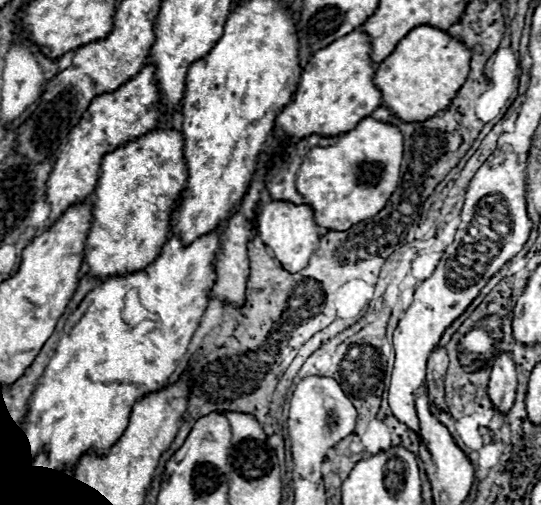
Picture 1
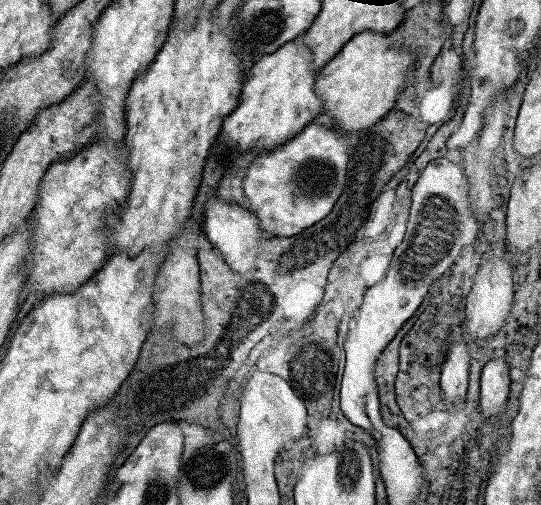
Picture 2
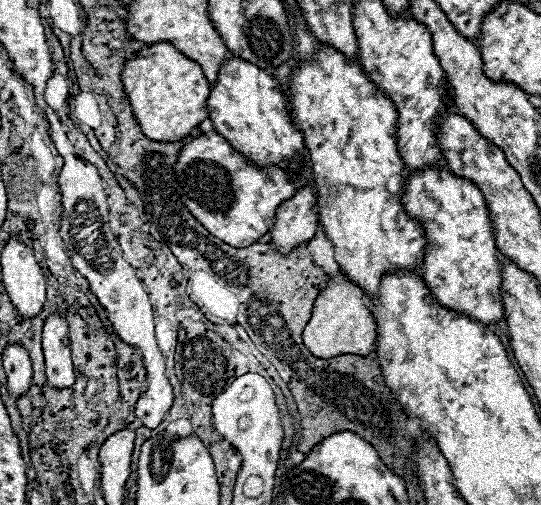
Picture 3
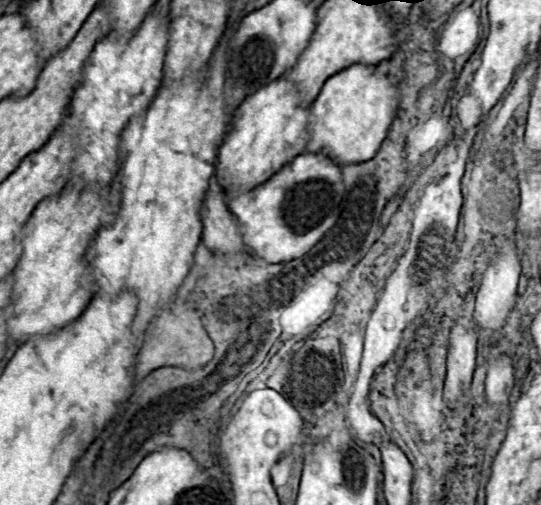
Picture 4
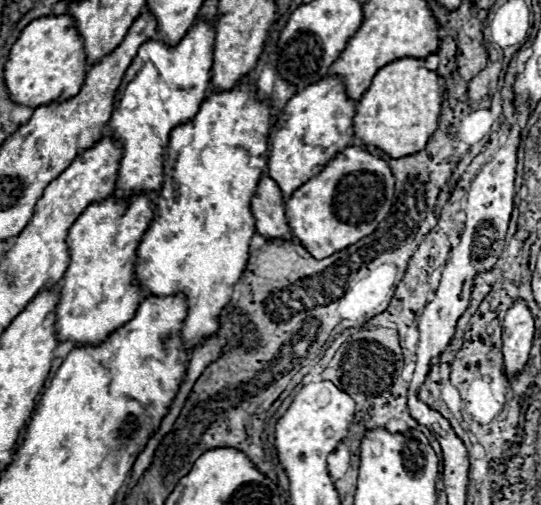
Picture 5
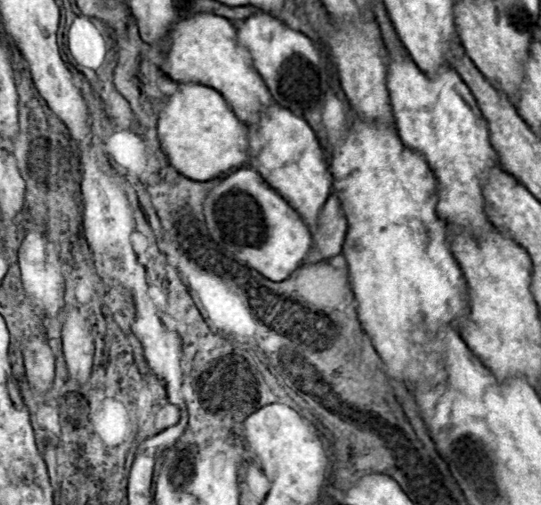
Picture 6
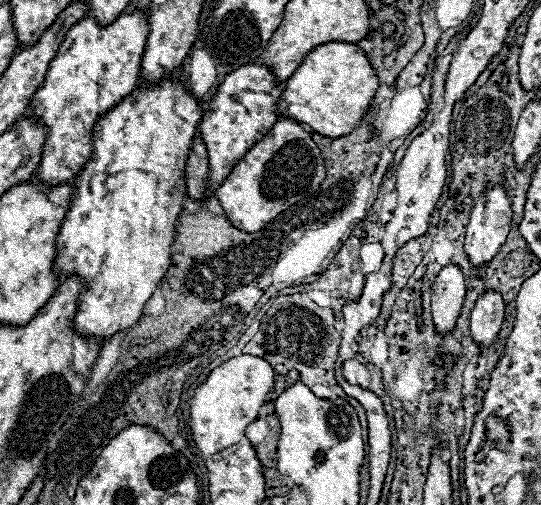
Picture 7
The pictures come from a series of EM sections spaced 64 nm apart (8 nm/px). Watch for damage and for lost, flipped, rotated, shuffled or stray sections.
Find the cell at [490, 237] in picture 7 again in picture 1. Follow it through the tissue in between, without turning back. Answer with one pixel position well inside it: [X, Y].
[537, 314]

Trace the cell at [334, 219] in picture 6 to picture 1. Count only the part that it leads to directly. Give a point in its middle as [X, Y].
[290, 230]

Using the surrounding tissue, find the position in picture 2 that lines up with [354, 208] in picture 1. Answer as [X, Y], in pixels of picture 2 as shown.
[302, 212]

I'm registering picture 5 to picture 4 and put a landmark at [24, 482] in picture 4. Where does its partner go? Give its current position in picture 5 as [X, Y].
[83, 479]

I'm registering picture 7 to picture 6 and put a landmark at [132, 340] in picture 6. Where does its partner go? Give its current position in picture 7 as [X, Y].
[393, 299]

